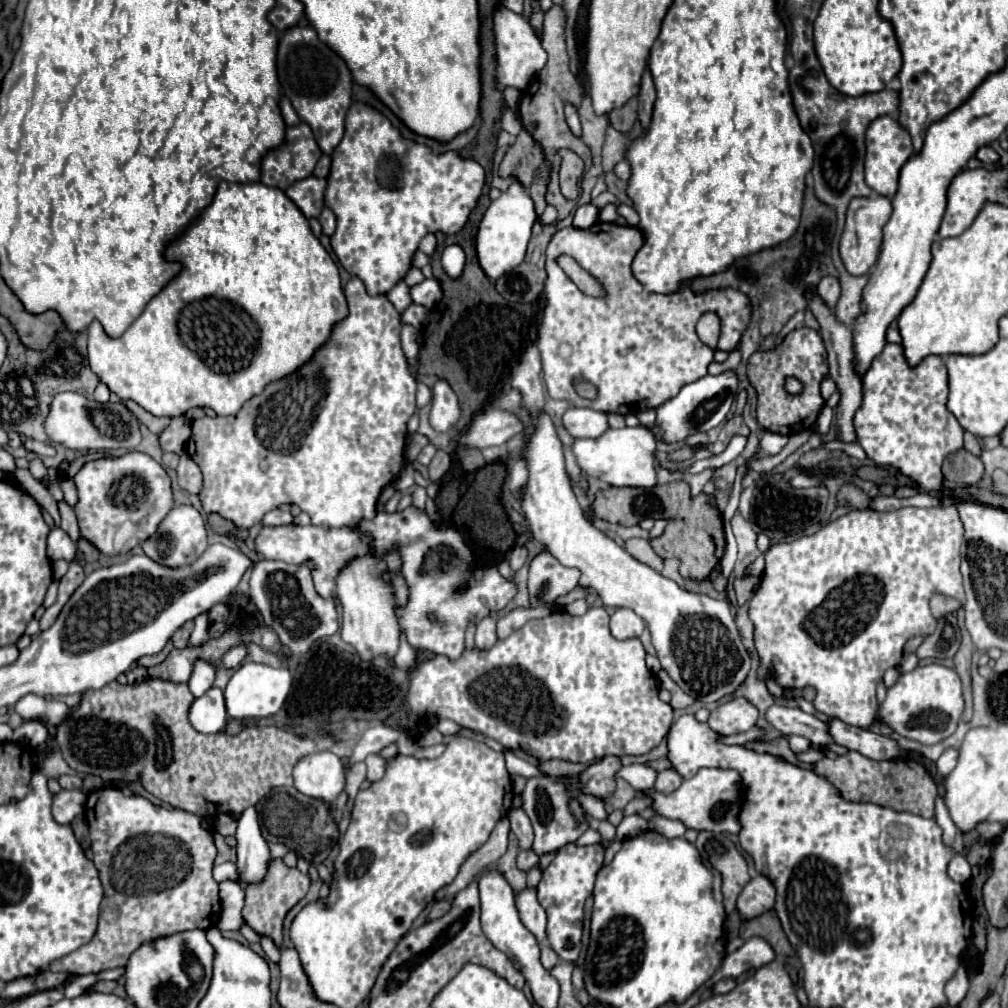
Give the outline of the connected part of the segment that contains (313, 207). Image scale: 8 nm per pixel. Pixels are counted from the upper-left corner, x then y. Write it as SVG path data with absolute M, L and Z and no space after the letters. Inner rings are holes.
M312 175L308 179L302 179L300 183L292 183L292 187L286 189L286 195L310 219L310 217L320 215L324 207L324 191L326 191L326 179Z

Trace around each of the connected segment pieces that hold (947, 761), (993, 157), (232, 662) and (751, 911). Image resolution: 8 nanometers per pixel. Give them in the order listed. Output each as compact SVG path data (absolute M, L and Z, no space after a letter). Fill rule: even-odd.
M954 747L944 749L944 753L936 761L936 769L940 775L948 775L956 767L956 755L958 755L958 749L954 749Z
M980 147L974 157L982 163L996 163L998 161L998 153L992 147Z
M238 645L238 647L230 649L230 651L222 657L222 663L224 663L226 667L234 669L234 667L238 667L244 659L246 659L246 649L244 649L244 645Z
M756 875L738 895L736 901L736 909L742 915L742 919L754 919L756 915L762 915L764 911L770 911L774 907L774 887L772 883L762 877Z

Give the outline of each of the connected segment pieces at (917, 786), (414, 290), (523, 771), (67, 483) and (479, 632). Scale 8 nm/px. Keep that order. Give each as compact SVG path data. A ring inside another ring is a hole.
M848 751L838 759L822 759L816 763L814 771L826 777L848 801L870 801L896 811L910 811L922 817L934 817L934 801L938 797L938 787L924 765L910 759L894 761L874 761L856 751Z
M424 279L422 283L410 287L410 297L412 297L414 303L432 309L434 303L440 301L442 291L440 291L440 285L438 285L436 279Z
M504 751L504 757L510 775L522 775L522 777L546 775L539 769L539 760L524 751Z
M62 477L60 489L62 489L62 493L64 493L64 499L70 503L70 507L74 507L74 503L76 503L78 497L76 497L76 485L74 485L72 477Z
M486 617L478 623L476 627L476 647L478 649L488 649L496 645L496 621L492 617Z

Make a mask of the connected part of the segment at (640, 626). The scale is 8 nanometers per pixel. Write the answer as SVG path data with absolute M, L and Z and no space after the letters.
M616 609L610 617L610 633L616 639L640 637L644 631L644 621L632 609Z

